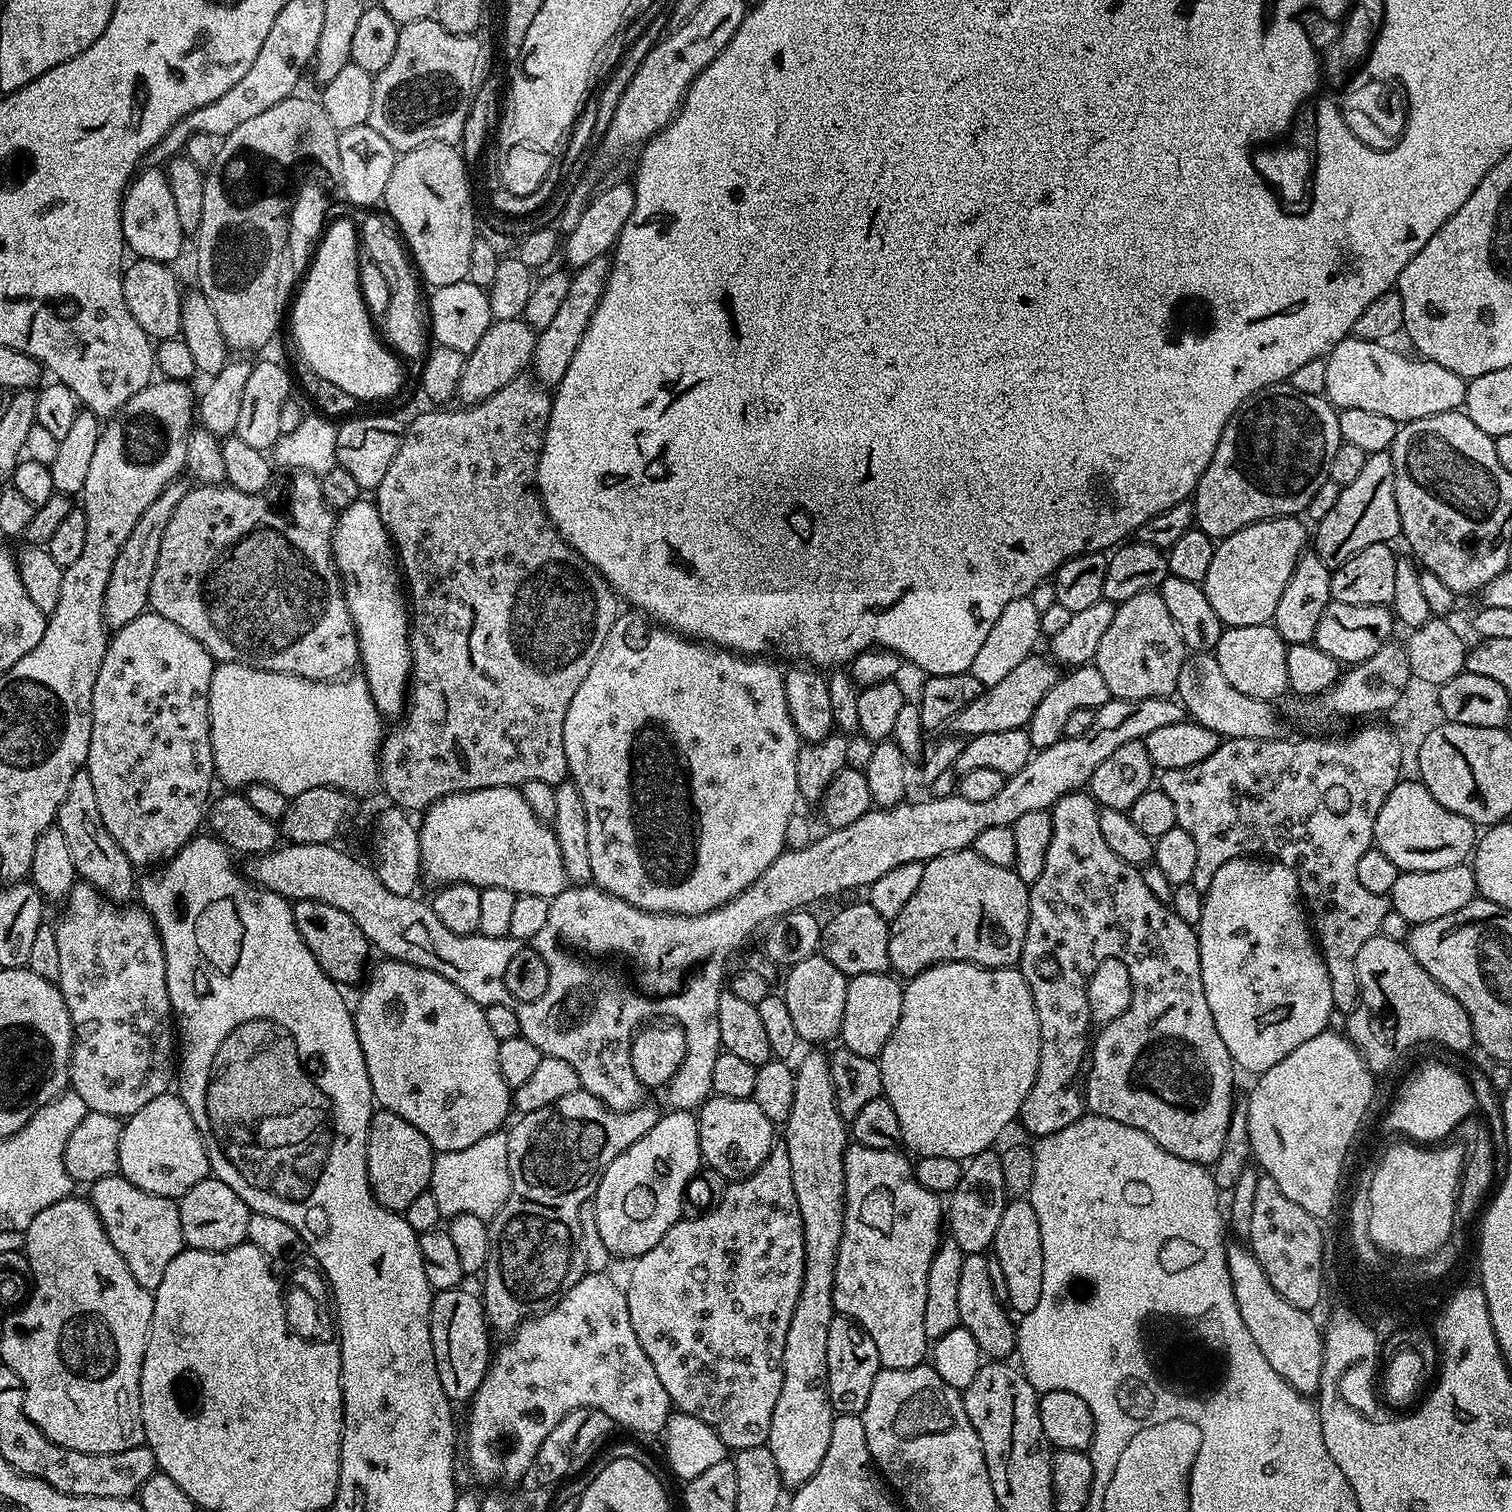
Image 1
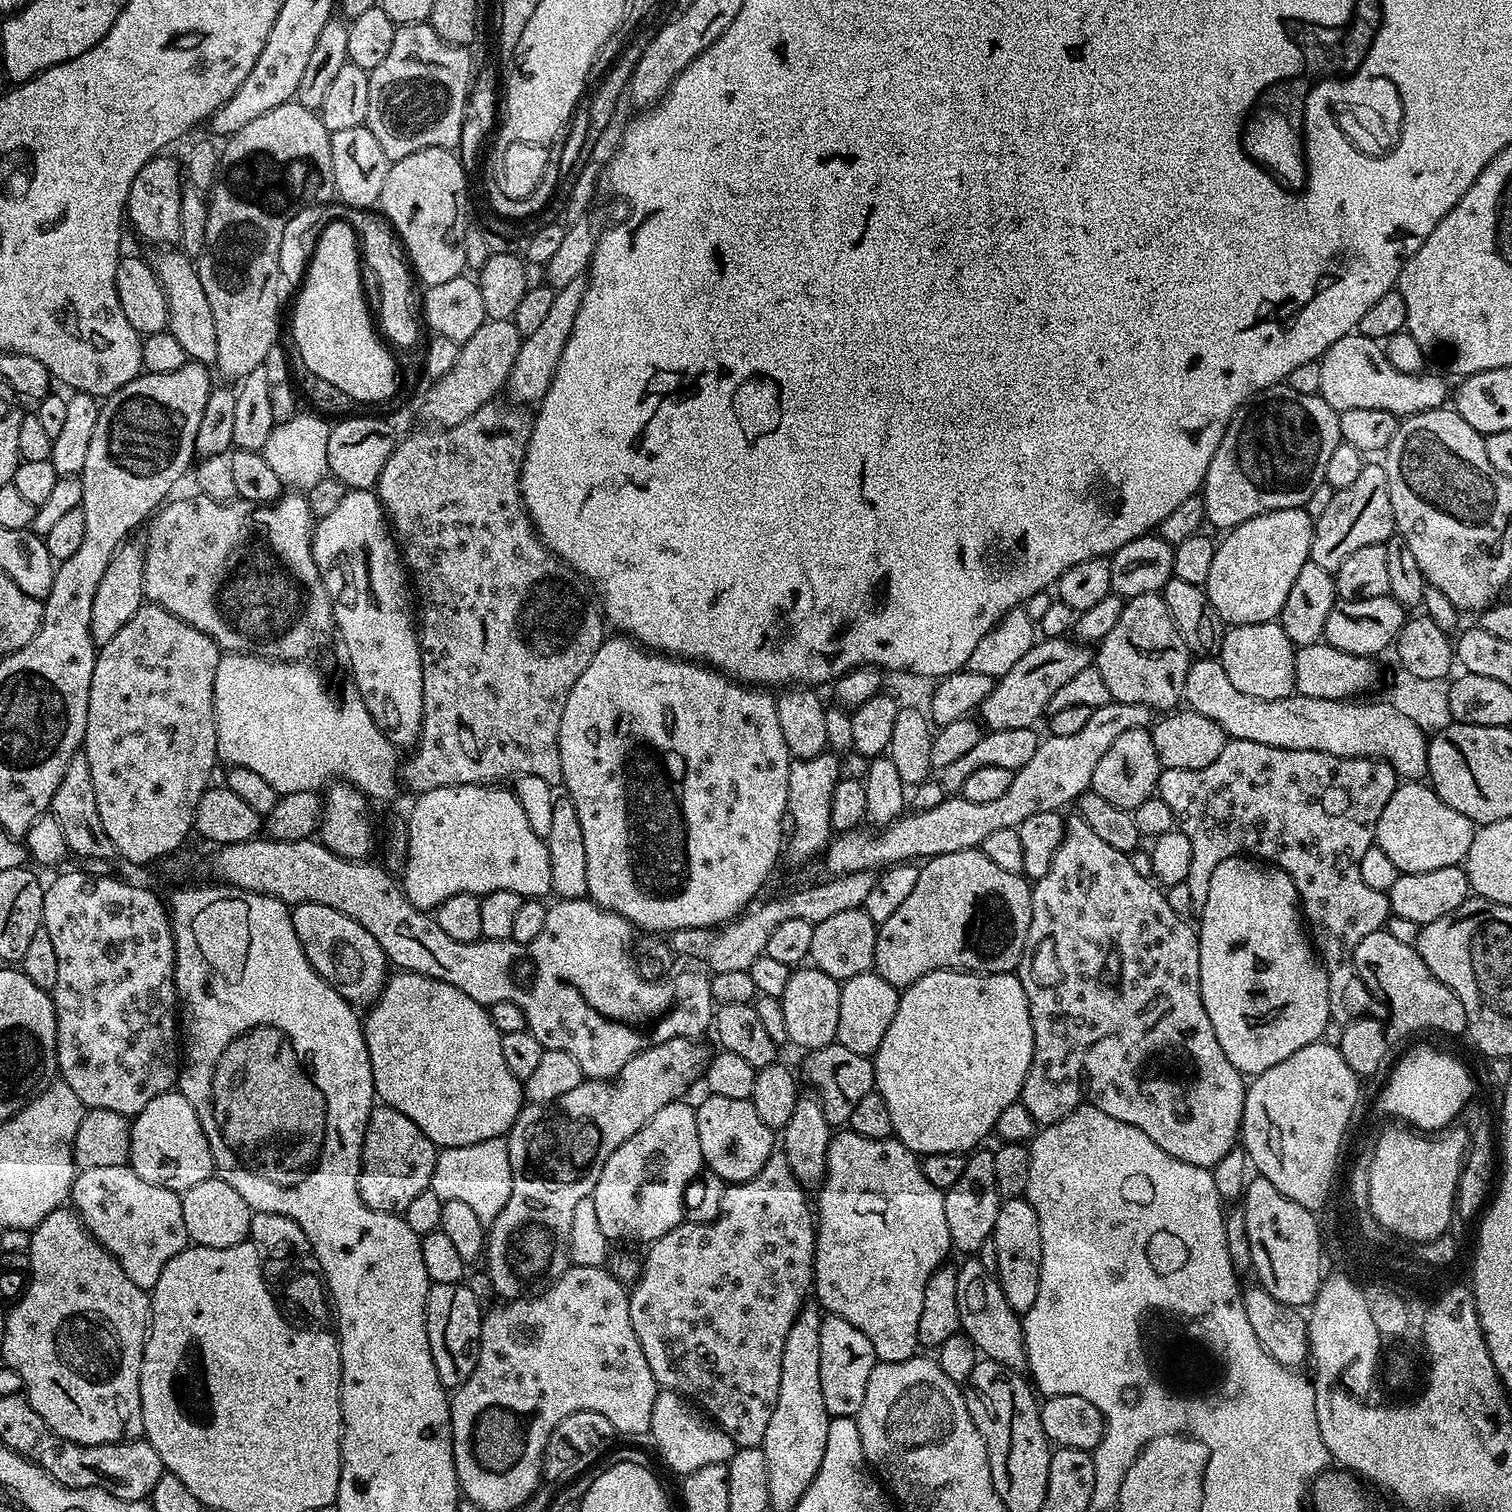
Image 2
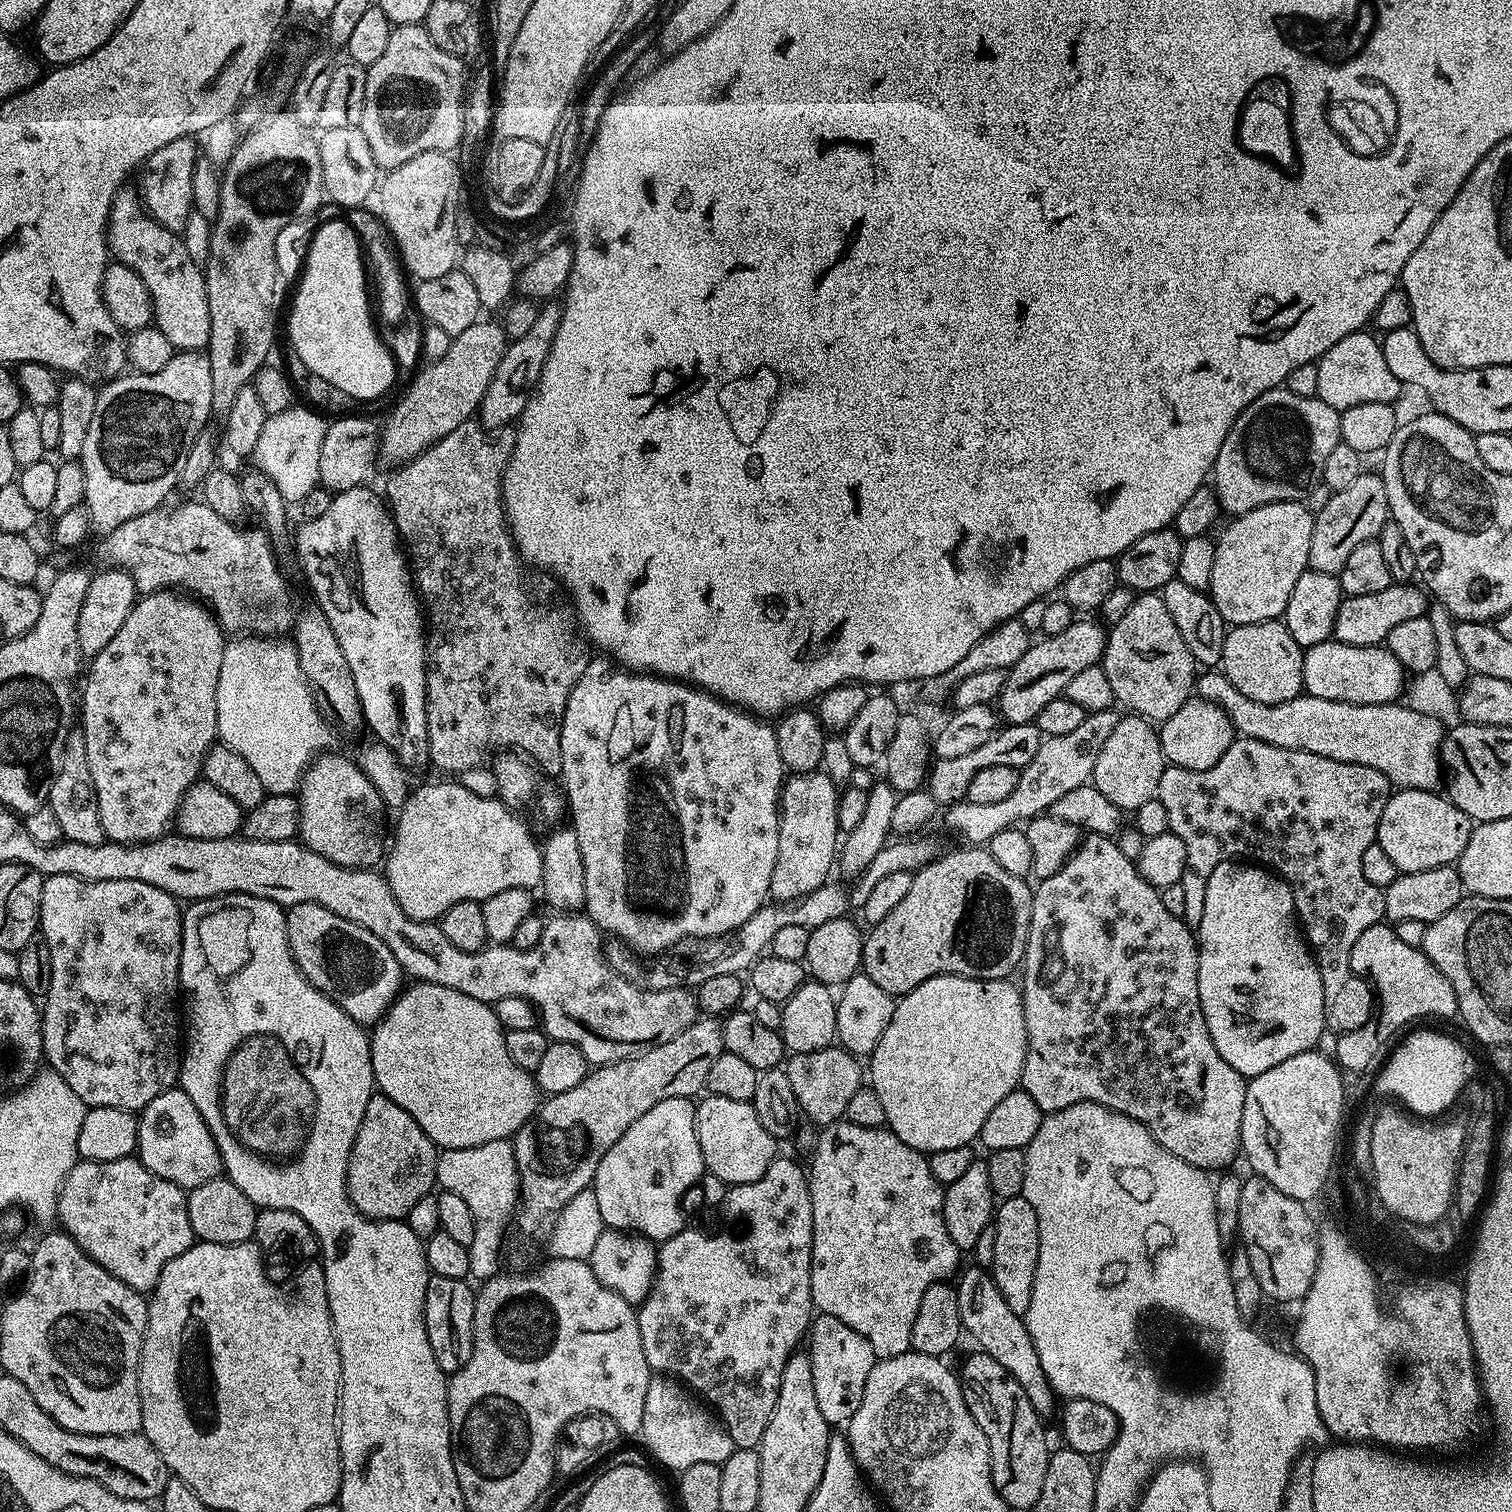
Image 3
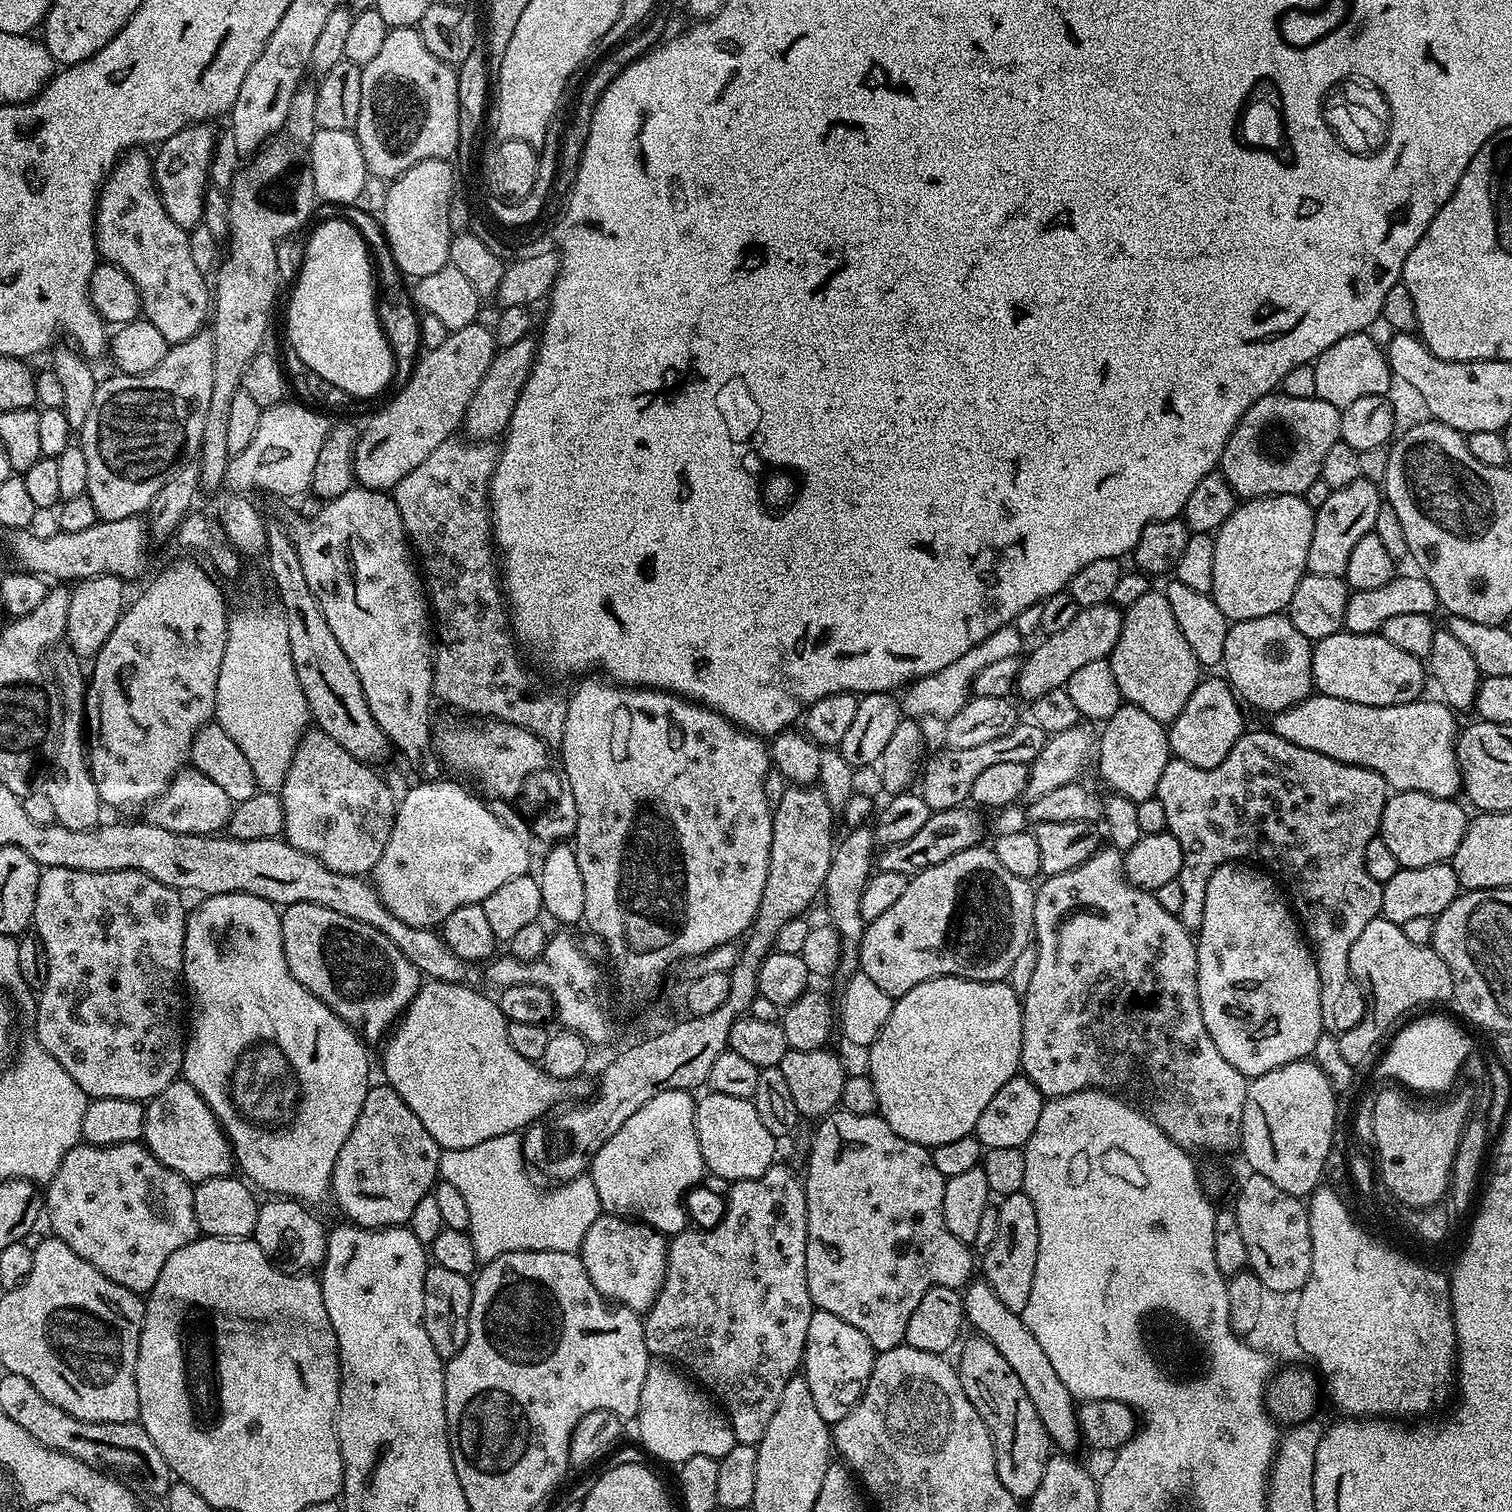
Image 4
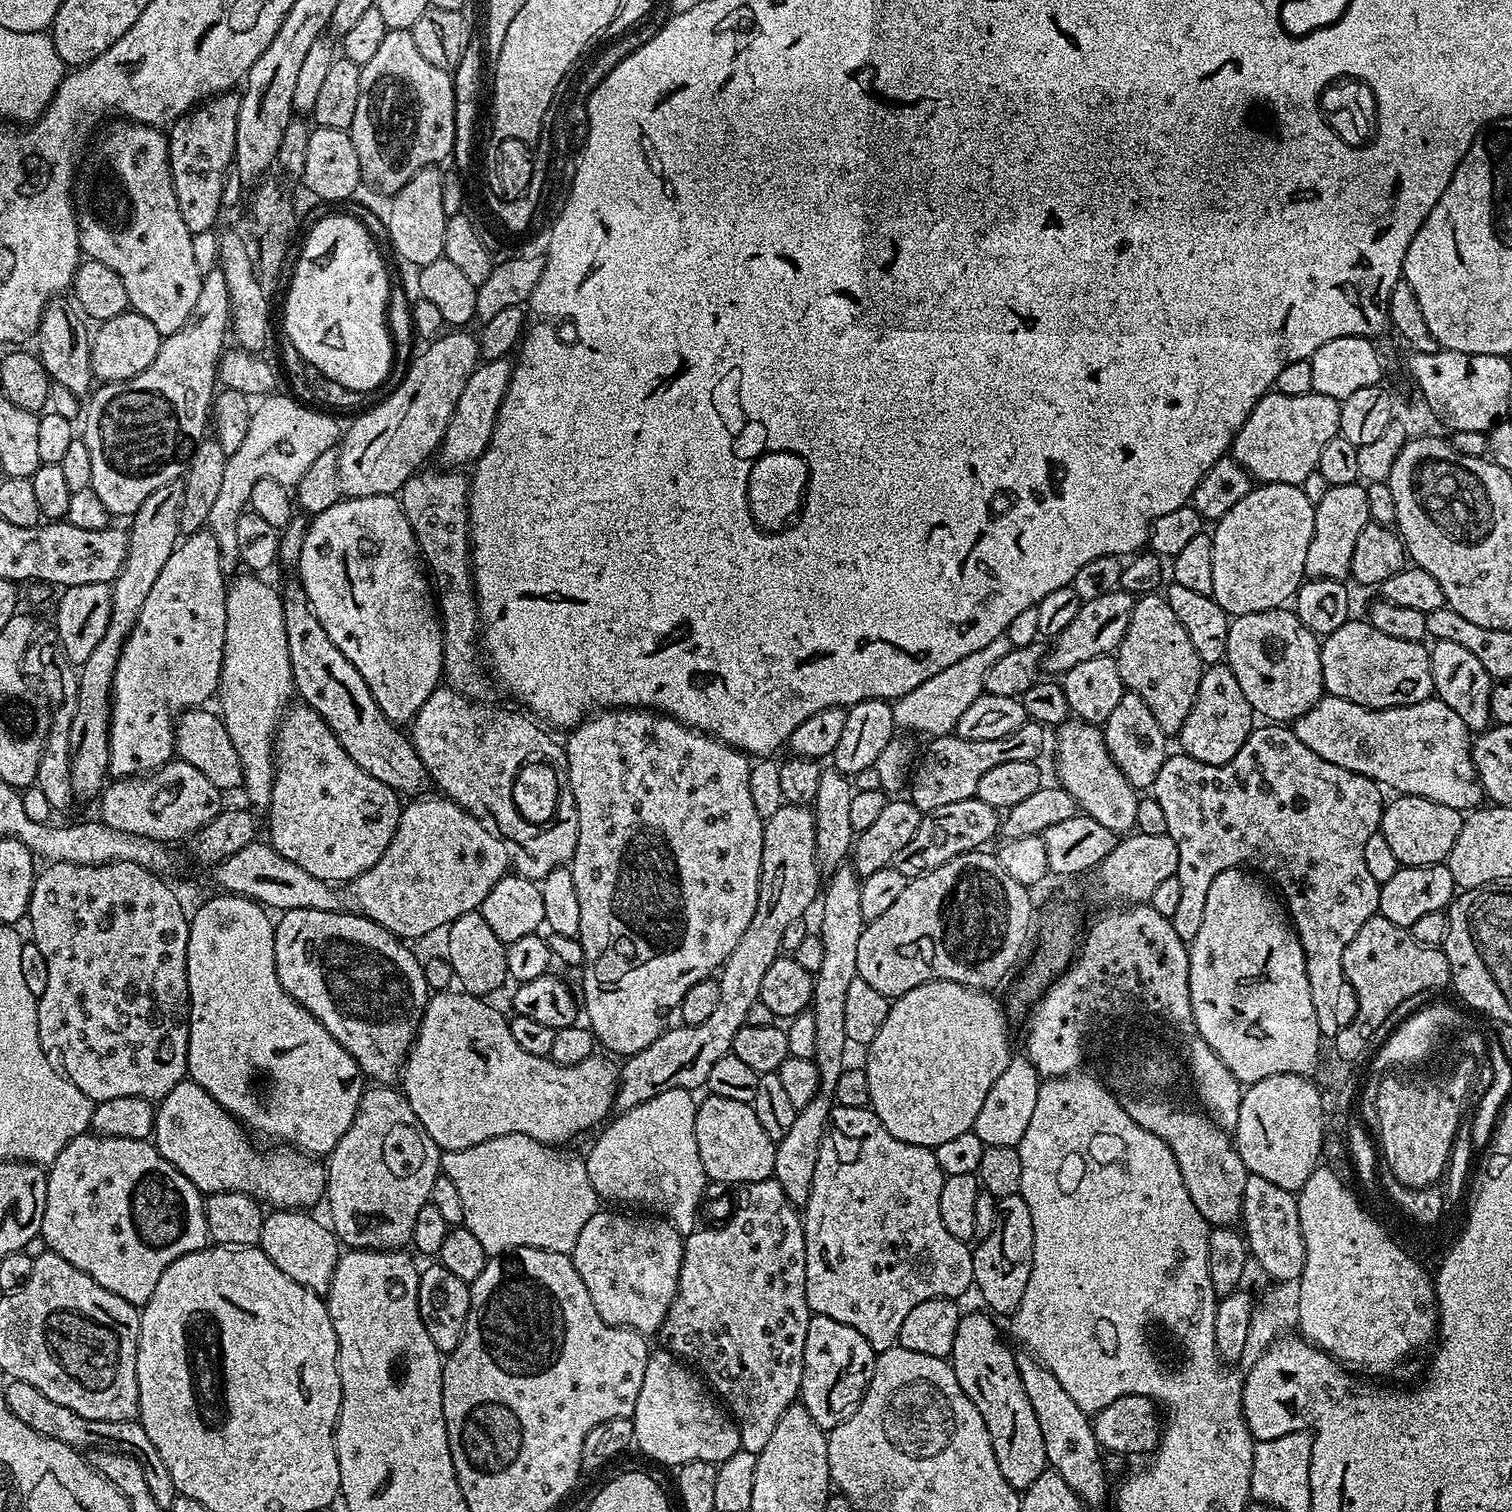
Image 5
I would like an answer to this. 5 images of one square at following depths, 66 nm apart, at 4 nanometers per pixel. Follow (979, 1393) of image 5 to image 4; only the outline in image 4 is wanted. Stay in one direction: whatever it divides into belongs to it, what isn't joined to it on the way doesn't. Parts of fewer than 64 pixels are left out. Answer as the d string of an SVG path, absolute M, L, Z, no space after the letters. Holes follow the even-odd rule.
M972 1334L968 1341L963 1341L960 1352L958 1371L960 1381L970 1398L970 1402L978 1410L982 1422L992 1435L992 1445L996 1455L996 1473L1010 1490L1015 1500L1027 1502L1038 1490L1038 1482L1042 1482L1042 1470L1046 1470L1046 1462L1050 1455L1050 1441L1046 1426L1042 1426L1042 1418L1038 1418L1038 1410L1034 1410L1034 1402L1030 1402L1026 1390L1022 1390L1022 1382L1018 1382L1018 1374L998 1354L998 1346L990 1342L983 1334Z

